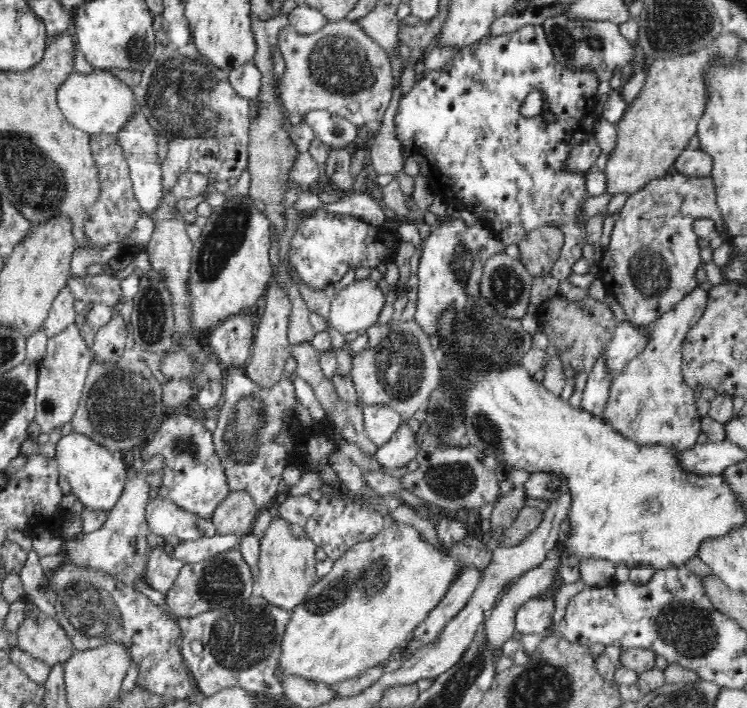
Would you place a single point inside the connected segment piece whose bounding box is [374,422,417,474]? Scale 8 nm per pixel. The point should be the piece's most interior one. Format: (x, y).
(400, 451)

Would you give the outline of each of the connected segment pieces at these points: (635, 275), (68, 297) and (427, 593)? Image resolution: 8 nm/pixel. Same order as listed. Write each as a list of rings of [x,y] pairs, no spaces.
[[[672,165],[670,170],[668,170],[668,174],[664,176],[664,178],[652,179],[642,187],[642,190],[630,193],[626,204],[624,204],[624,207],[621,210],[620,216],[621,218],[616,221],[612,228],[612,232],[610,232],[610,242],[608,242],[608,246],[604,248],[604,253],[602,255],[600,267],[597,269],[597,274],[598,277],[602,279],[607,292],[613,295],[616,306],[623,310],[624,318],[631,320],[636,324],[650,324],[650,322],[656,321],[658,316],[663,312],[670,310],[672,305],[679,298],[688,294],[688,292],[692,290],[692,287],[697,283],[695,272],[697,270],[696,268],[700,266],[701,259],[699,252],[701,248],[698,247],[698,238],[692,230],[692,222],[694,222],[696,218],[712,218],[716,222],[716,233],[720,235],[724,232],[724,220],[720,215],[714,181],[711,176],[698,178],[682,174],[674,165]]]
[[[67,287],[56,296],[56,300],[53,302],[49,316],[43,326],[43,331],[48,338],[58,336],[70,324],[75,324],[76,310],[74,309],[74,301],[75,298]]]
[[[394,519],[386,522],[370,538],[357,542],[356,545],[350,546],[348,550],[344,551],[344,554],[334,561],[334,566],[332,566],[330,572],[324,578],[317,580],[312,591],[308,594],[308,598],[292,612],[293,618],[286,628],[284,642],[282,642],[282,658],[280,658],[280,664],[278,665],[284,665],[292,673],[298,673],[304,678],[322,682],[326,686],[348,680],[360,674],[360,672],[381,666],[381,664],[389,661],[392,654],[407,641],[409,635],[431,614],[432,610],[437,608],[445,595],[452,589],[452,586],[455,586],[465,570],[469,568],[469,565],[462,558],[457,558],[446,551],[445,548],[432,544],[428,540],[428,536],[422,530],[418,530],[414,524]]]

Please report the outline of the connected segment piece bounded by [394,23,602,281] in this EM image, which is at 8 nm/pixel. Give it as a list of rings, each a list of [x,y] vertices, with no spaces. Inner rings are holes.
[[[541,23],[529,24],[520,27],[518,30],[507,32],[501,35],[490,34],[485,36],[473,48],[463,50],[458,56],[452,57],[443,67],[424,70],[419,73],[414,86],[408,90],[408,94],[399,100],[396,114],[394,114],[394,126],[396,139],[402,145],[402,155],[408,158],[410,162],[416,162],[418,166],[418,178],[424,178],[429,184],[430,190],[435,196],[441,198],[444,204],[456,208],[456,210],[466,210],[478,214],[479,223],[486,226],[488,230],[494,232],[500,243],[505,247],[516,244],[527,232],[535,228],[551,227],[560,228],[565,236],[562,254],[560,260],[556,262],[556,266],[552,268],[553,277],[556,280],[570,280],[574,274],[574,266],[578,260],[582,260],[582,248],[586,245],[586,224],[589,220],[587,214],[587,203],[590,200],[590,193],[588,193],[588,171],[572,170],[571,159],[573,153],[585,143],[589,142],[597,134],[598,122],[602,120],[600,113],[598,90],[600,90],[601,75],[595,70],[592,63],[586,63],[586,66],[574,66],[573,68],[567,66],[556,59],[554,49],[552,49],[551,42],[548,41],[547,35],[543,31]],[[531,90],[542,90],[547,94],[546,104],[544,104],[543,111],[552,111],[558,115],[558,120],[554,124],[544,124],[543,117],[536,114],[536,116],[524,116],[522,114],[522,106],[526,102],[526,97]]]

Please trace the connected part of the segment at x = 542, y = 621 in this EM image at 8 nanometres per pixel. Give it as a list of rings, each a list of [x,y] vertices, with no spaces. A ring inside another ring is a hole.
[[[547,595],[526,602],[515,619],[515,629],[523,636],[543,636],[553,624],[555,598]]]

